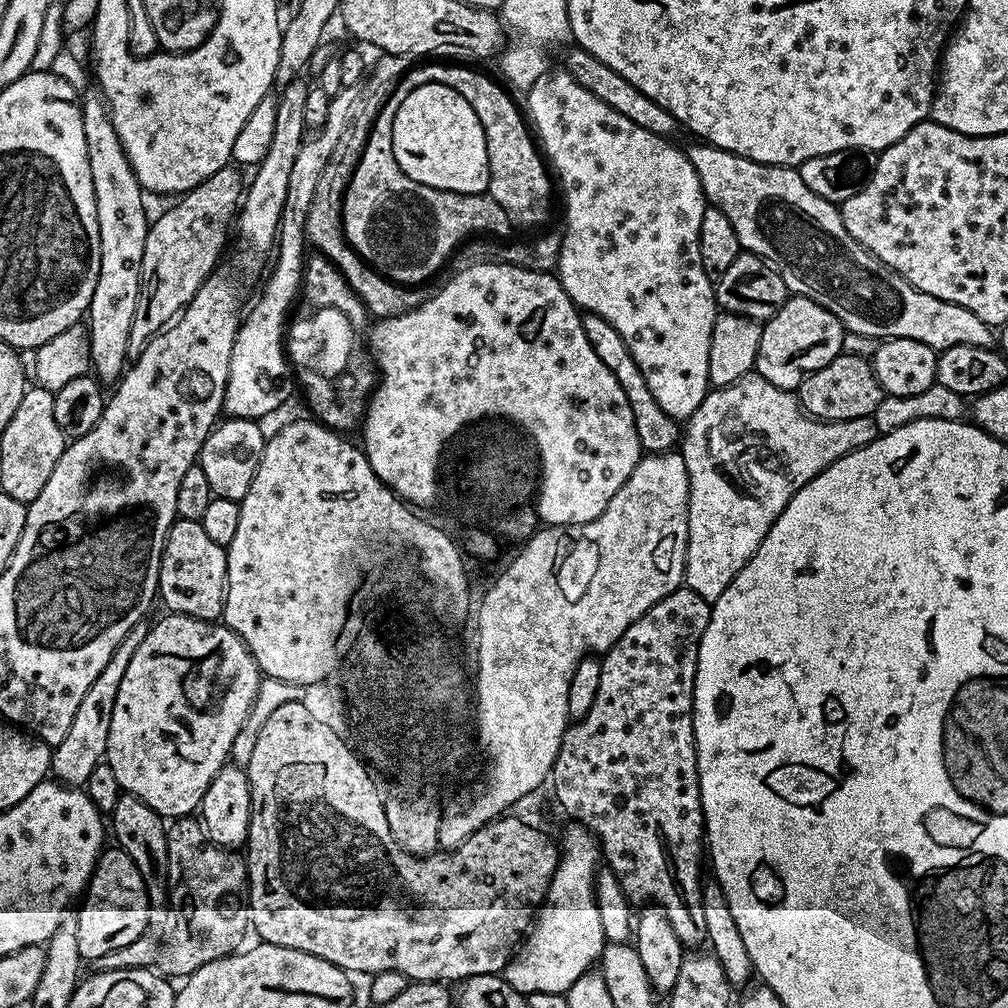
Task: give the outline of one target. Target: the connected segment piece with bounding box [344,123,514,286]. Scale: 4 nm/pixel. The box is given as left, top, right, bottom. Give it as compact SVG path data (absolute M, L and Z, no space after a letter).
M373 123L368 131L368 145L364 147L364 155L360 162L358 174L353 175L352 183L344 195L347 215L356 224L361 224L355 239L358 243L355 250L363 260L373 265L376 271L387 276L389 280L405 286L420 286L428 280L448 259L452 251L463 242L467 236L476 236L485 232L488 236L508 236L514 232L512 220L494 202L491 196L460 196L457 192L443 192L430 186L422 186L422 182L414 182L410 174L398 166L392 153L392 129L380 128Z

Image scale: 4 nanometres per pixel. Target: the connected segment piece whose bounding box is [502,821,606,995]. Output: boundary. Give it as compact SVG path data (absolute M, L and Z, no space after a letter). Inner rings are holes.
M571 821L560 837L561 857L556 866L554 878L548 887L545 902L537 911L536 925L529 931L521 946L503 970L503 977L514 990L528 995L530 993L567 993L570 986L586 971L589 971L600 959L606 938L599 917L596 894L596 862L600 860L598 842L582 824Z

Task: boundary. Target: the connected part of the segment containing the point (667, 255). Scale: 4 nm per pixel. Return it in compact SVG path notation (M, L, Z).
M567 70L545 72L542 78L538 78L538 82L534 82L532 88L527 89L526 96L528 96L529 112L527 115L530 120L530 115L532 115L531 123L534 125L534 132L539 143L542 145L543 155L554 172L554 167L556 167L556 172L560 175L560 184L564 187L564 228L562 227L558 265L560 284L577 309L593 312L598 318L606 318L606 322L610 322L610 326L614 326L614 330L618 330L618 334L622 334L622 342L626 342L634 362L638 362L638 370L642 370L642 378L646 378L646 386L650 386L650 394L654 394L654 402L658 402L658 406L662 406L662 410L666 410L666 414L673 416L676 421L687 421L688 417L694 414L694 410L698 410L698 406L704 401L704 396L710 391L708 382L710 338L718 315L714 280L713 277L706 274L706 270L702 266L702 254L698 250L698 238L706 201L702 186L698 182L698 174L690 162L688 153L684 150L679 152L672 145L671 139L658 134L650 134L650 130L642 130L642 126L634 126L634 122L630 122L630 118L622 118L622 114L618 114L618 110L610 110L610 106L606 106L606 102L602 102L594 94L590 94L590 90L578 86L578 82Z

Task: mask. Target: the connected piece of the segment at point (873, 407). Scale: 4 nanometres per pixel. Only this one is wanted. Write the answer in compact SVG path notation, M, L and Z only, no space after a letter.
M841 354L802 381L798 399L800 407L816 420L849 420L863 416L875 417L880 403L886 400L886 393L865 357L863 360L860 356Z

